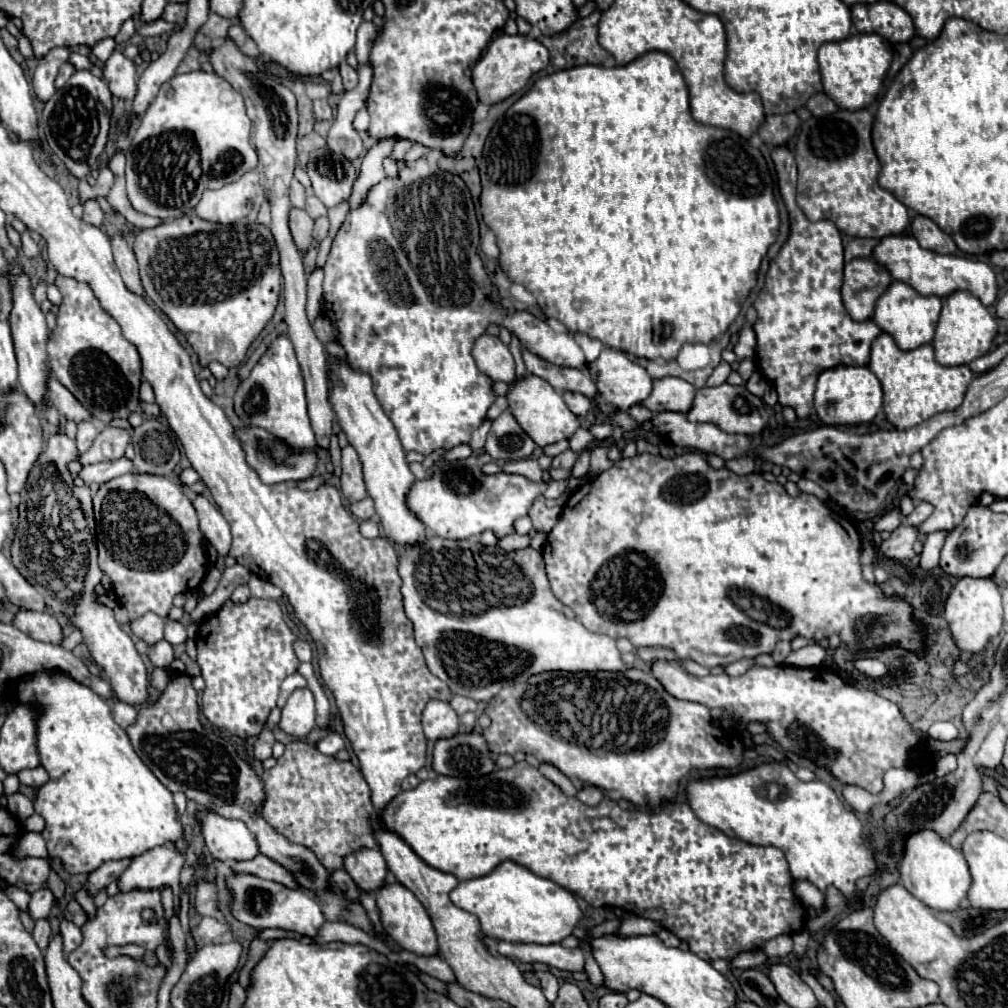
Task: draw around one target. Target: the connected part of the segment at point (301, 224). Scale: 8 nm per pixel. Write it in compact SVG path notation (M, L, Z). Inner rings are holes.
M291 207L289 211L289 227L291 227L291 235L295 245L299 247L301 253L305 253L311 247L311 233L313 233L313 219L307 215L305 209L295 209Z

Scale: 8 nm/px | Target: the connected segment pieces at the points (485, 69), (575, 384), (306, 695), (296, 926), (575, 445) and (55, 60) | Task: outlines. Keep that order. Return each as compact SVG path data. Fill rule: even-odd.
M499 35L491 41L485 55L473 67L473 85L477 89L479 101L485 105L495 105L509 95L521 91L531 75L549 65L549 51L537 41L521 35Z
M523 349L521 353L523 353L523 361L525 361L525 367L529 373L549 381L559 393L565 393L565 391L581 393L595 405L595 397L599 395L599 389L587 371L551 365L549 361L543 361L541 357L537 357L535 353L531 353L527 349Z
M307 687L295 689L289 695L279 727L295 737L305 737L315 727L315 699Z
M233 875L229 881L229 889L235 893L233 901L233 915L257 929L287 929L297 931L301 935L315 937L321 925L325 923L325 915L321 911L321 905L315 901L313 895L309 895L303 889L289 889L281 883L267 881L255 875ZM269 901L269 905L267 905Z
M577 431L577 433L571 437L571 449L577 453L577 451L585 449L591 439L593 439L593 435L591 435L589 431Z
M55 47L45 57L39 59L37 69L33 73L33 89L41 101L47 101L55 93L55 77L59 67L67 61L67 57L69 57L67 47Z

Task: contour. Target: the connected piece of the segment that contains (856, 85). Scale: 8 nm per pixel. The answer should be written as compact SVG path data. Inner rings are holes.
M855 33L843 41L823 43L819 47L819 69L825 93L841 109L865 109L869 107L881 89L883 77L891 67L891 45L875 33Z

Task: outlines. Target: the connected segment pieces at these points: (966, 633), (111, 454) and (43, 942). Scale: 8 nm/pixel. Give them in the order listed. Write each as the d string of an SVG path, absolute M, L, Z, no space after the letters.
M959 577L953 585L947 603L945 603L945 619L951 625L951 633L963 653L961 661L955 665L955 675L963 675L969 671L967 661L975 653L985 653L991 645L993 637L1003 629L1003 605L1001 593L993 579L977 579L977 577Z
M105 427L93 441L91 449L85 451L89 455L93 455L95 463L101 461L113 461L125 455L125 447L131 441L131 433L129 429L117 429L117 427Z
M47 919L35 921L35 927L33 927L33 939L35 939L35 943L39 945L41 951L47 949L51 935L53 935L53 933L51 933L51 927L49 927L49 921L47 921Z

